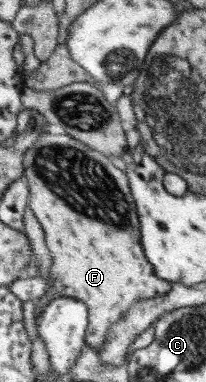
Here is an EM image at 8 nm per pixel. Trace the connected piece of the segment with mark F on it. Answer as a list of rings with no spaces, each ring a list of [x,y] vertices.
[[[41,132],[36,143],[24,151],[22,169],[28,182],[27,206],[40,223],[46,248],[52,257],[48,279],[56,296],[71,297],[87,307],[84,341],[98,353],[98,349],[104,345],[110,325],[119,321],[126,309],[130,309],[134,303],[166,295],[171,286],[168,281],[154,275],[152,265],[144,257],[138,216],[132,194],[128,190],[126,174],[116,168],[105,155],[72,139],[68,134],[52,135],[45,132]]]

